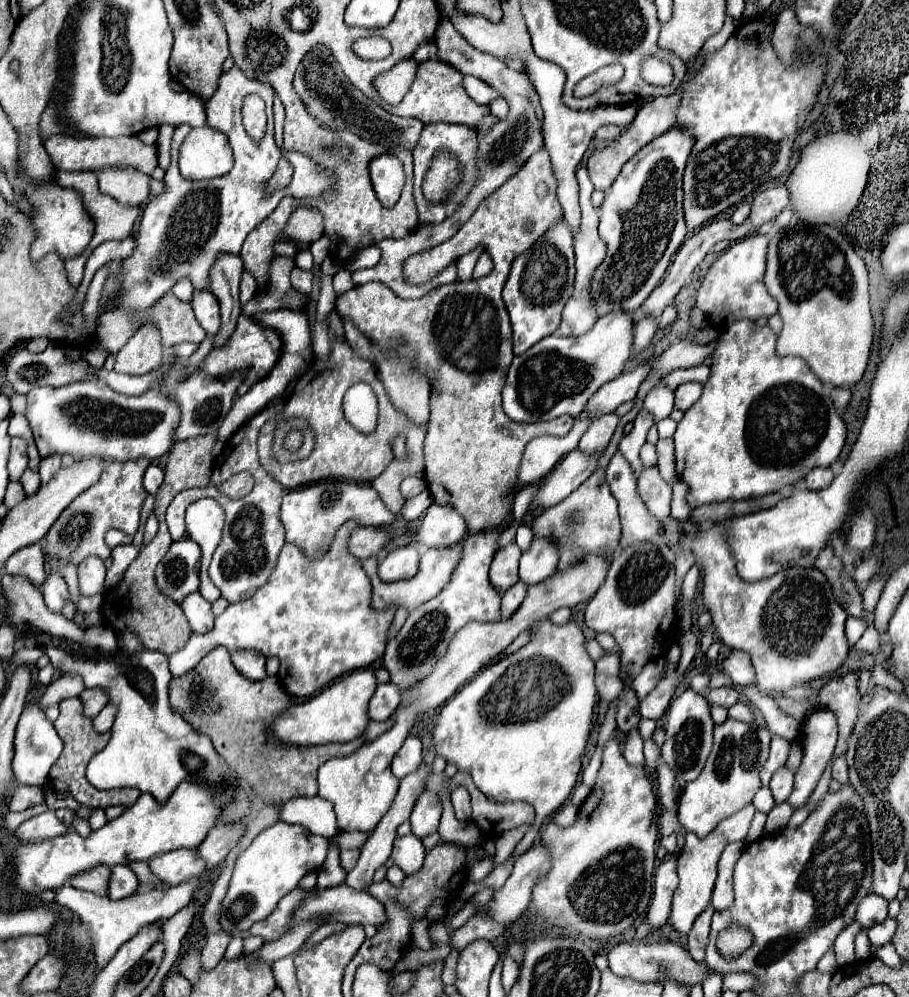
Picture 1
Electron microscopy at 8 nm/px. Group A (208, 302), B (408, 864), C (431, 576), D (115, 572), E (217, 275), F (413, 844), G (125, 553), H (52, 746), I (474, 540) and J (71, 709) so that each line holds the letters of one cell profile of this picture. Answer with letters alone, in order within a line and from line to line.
A
B F
C
D G
E
H
I
J

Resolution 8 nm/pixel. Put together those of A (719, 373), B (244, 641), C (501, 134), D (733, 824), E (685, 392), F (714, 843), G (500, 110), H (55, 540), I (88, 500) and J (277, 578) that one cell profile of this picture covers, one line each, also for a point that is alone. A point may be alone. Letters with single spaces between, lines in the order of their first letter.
A
B J
C
D F
E
G
H I

